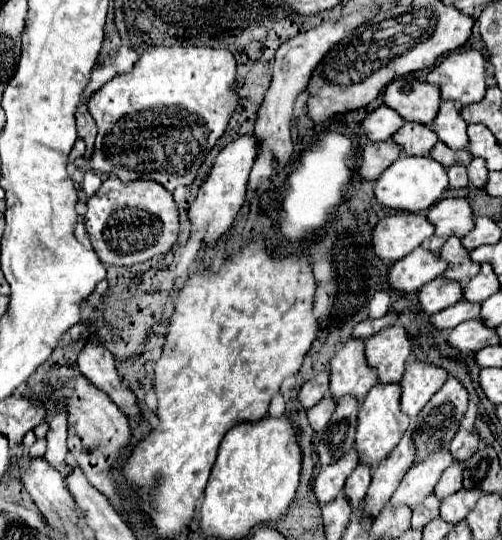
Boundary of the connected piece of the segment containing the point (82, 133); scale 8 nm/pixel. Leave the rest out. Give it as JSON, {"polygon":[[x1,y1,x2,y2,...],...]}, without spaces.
{"polygon":[[80,104,76,110,76,126,78,126,78,136,86,142,86,158,92,156,94,152,94,138,96,138,96,124,90,118,86,104]]}

